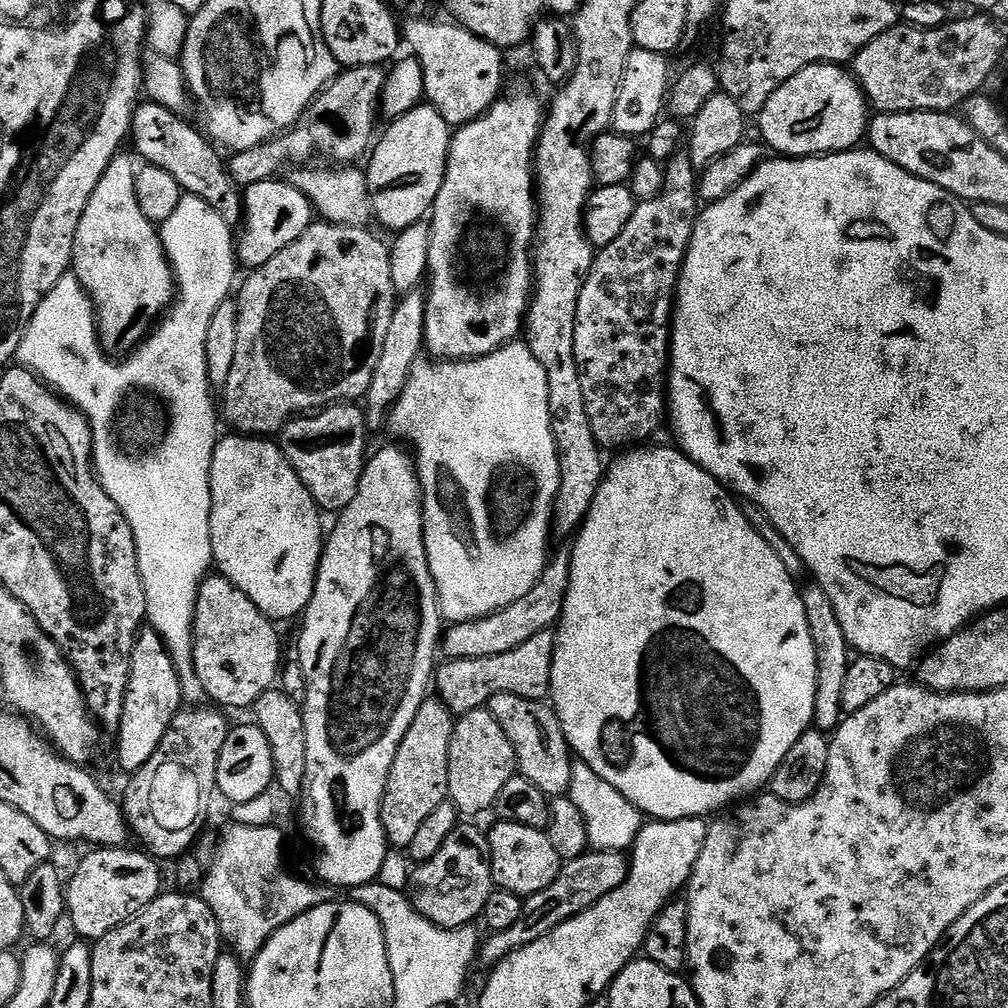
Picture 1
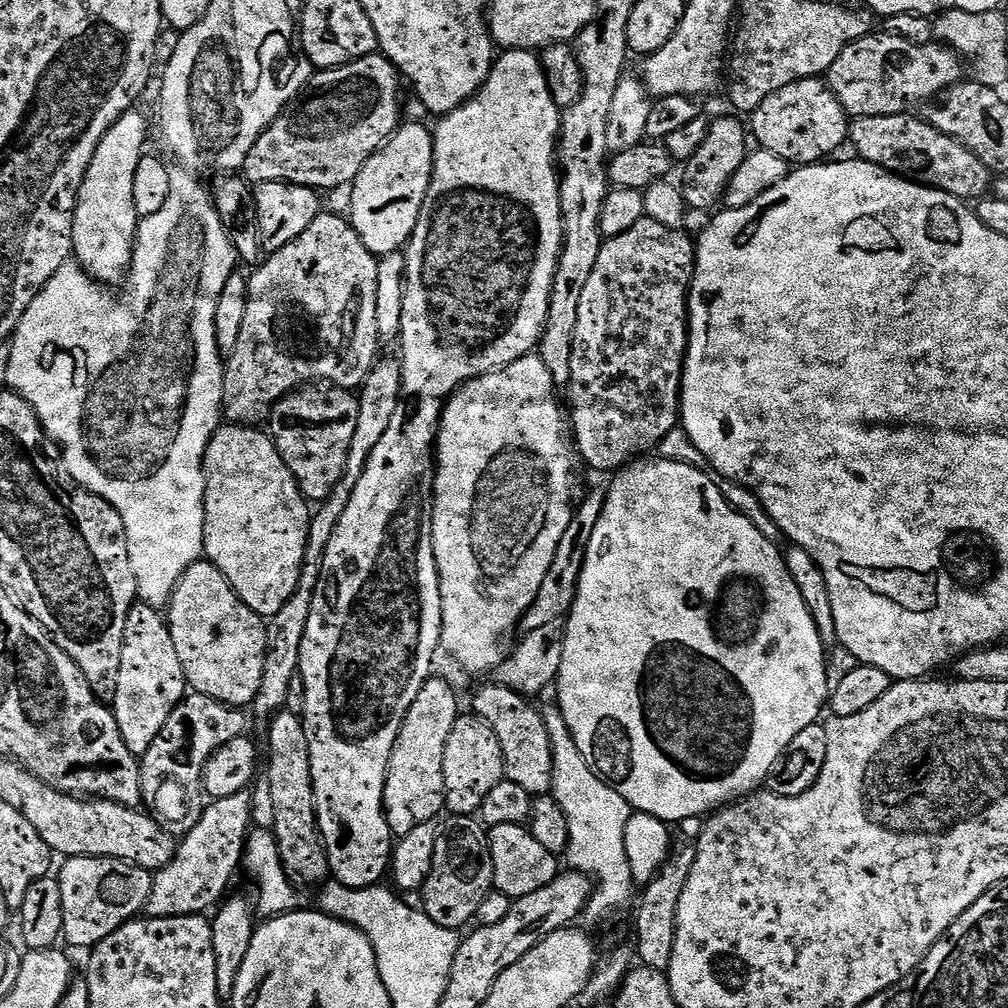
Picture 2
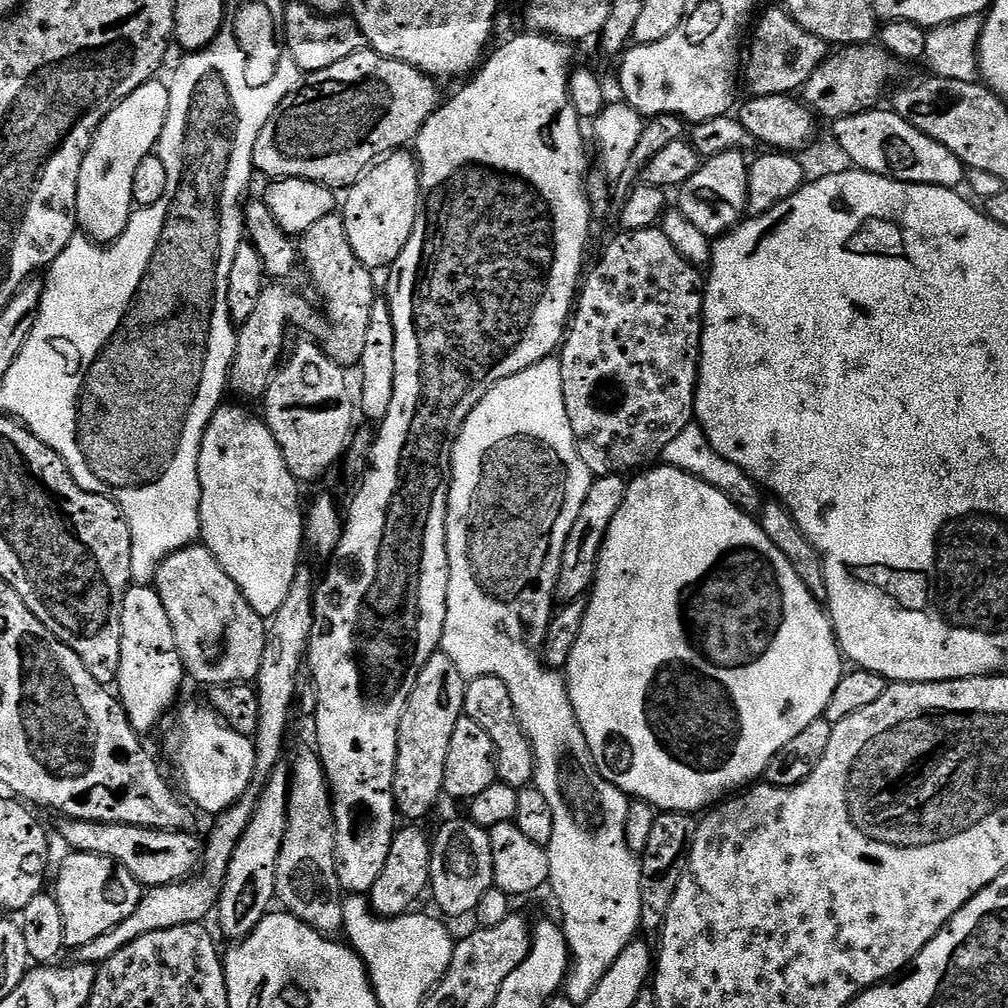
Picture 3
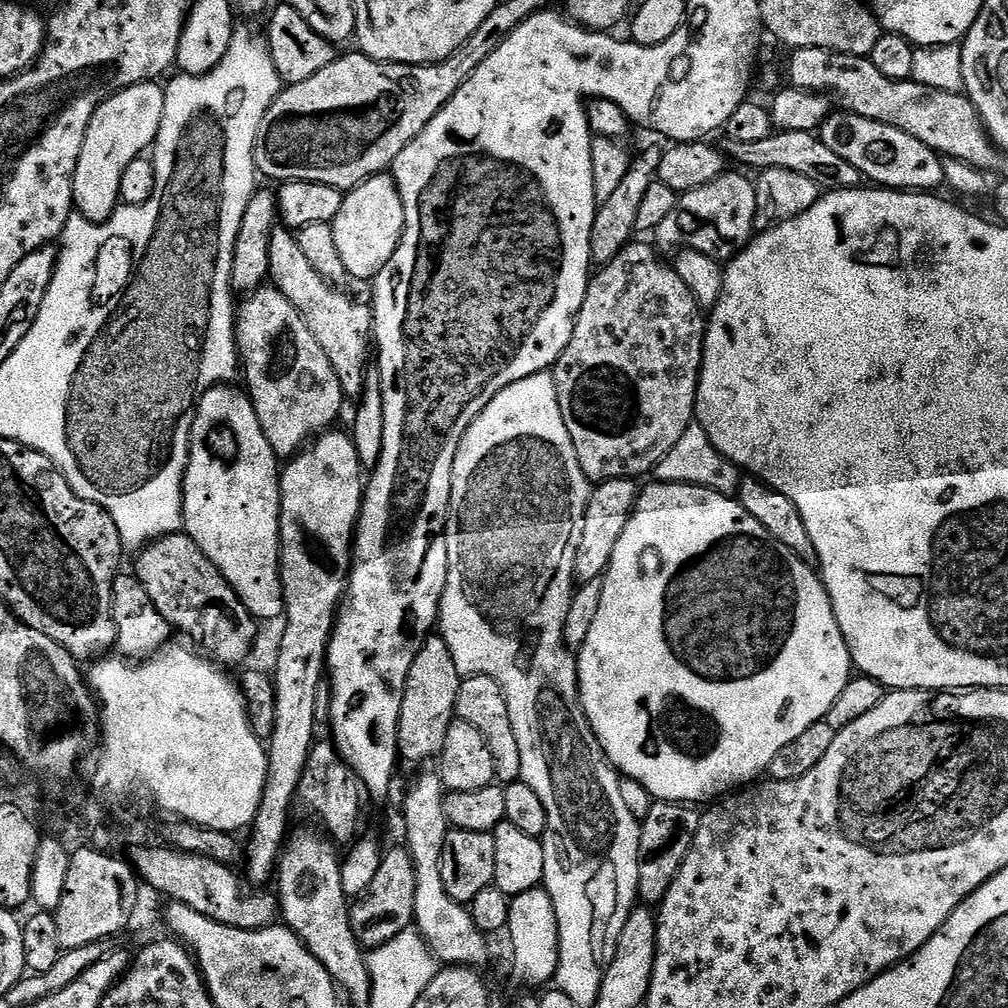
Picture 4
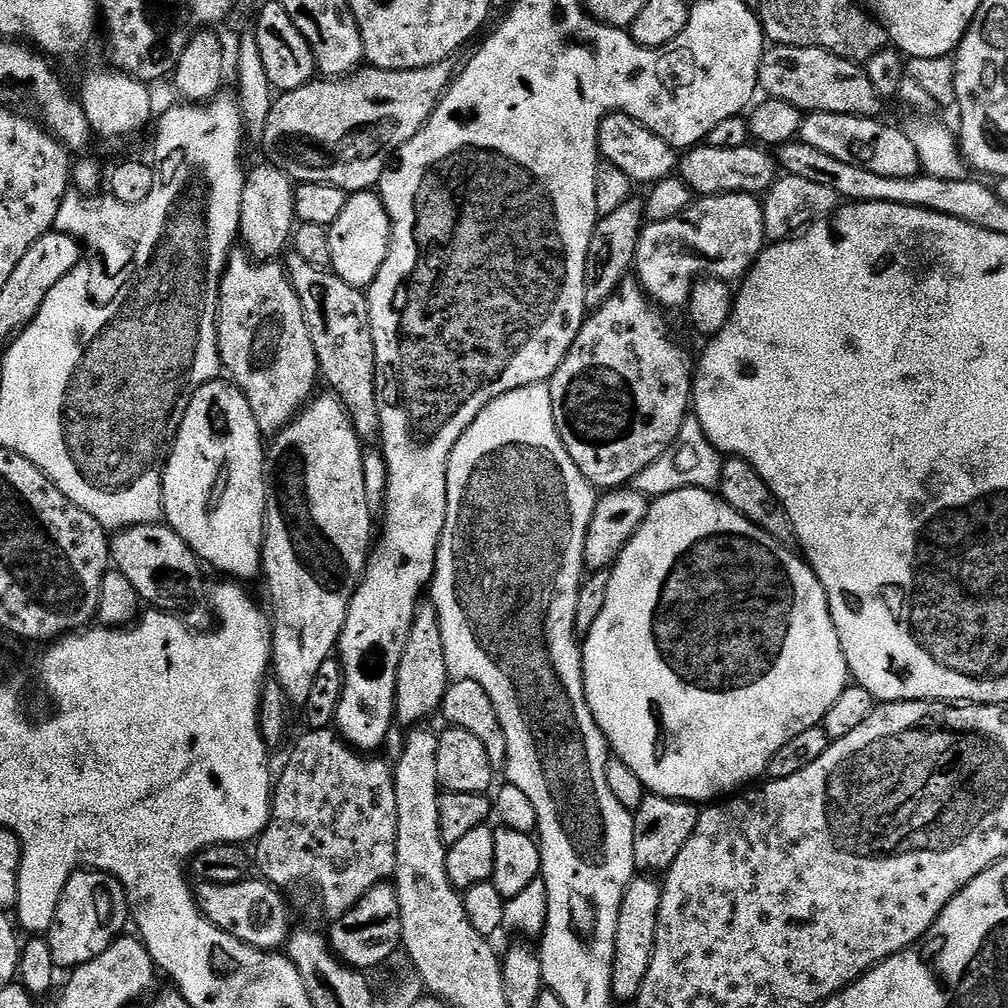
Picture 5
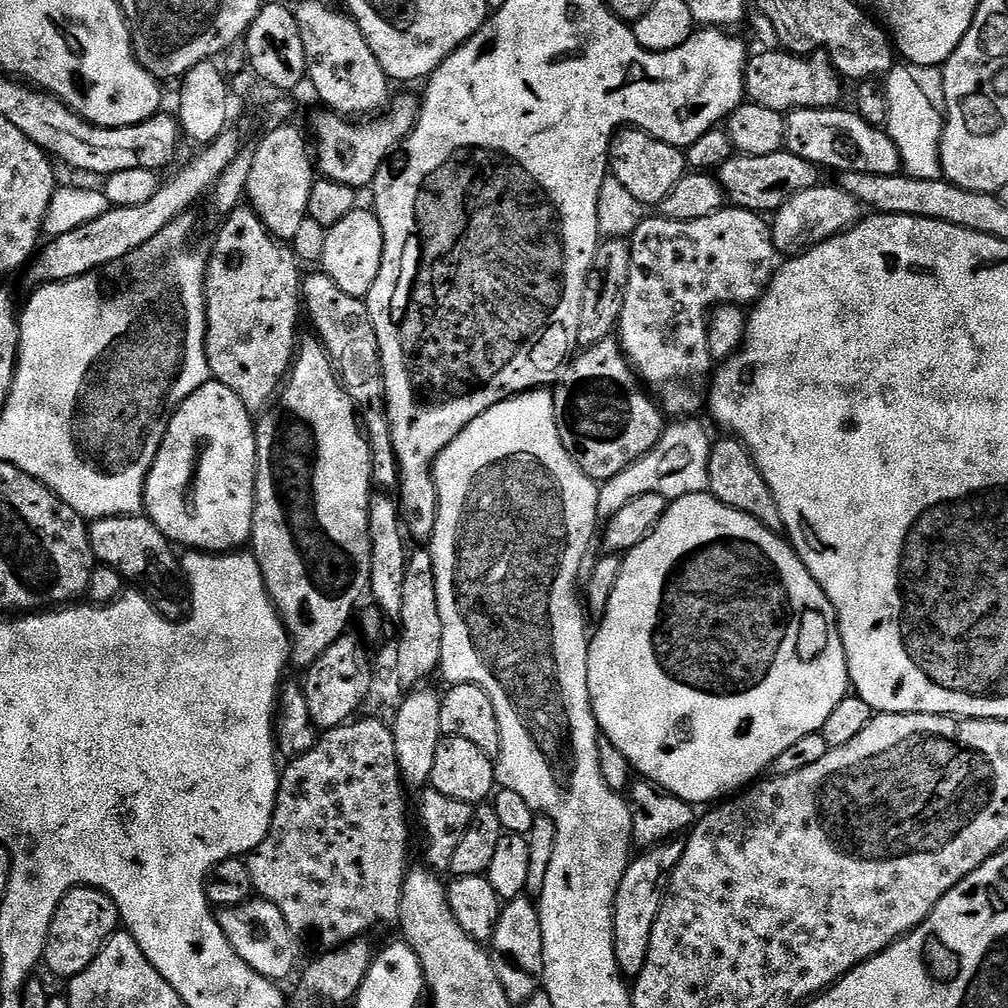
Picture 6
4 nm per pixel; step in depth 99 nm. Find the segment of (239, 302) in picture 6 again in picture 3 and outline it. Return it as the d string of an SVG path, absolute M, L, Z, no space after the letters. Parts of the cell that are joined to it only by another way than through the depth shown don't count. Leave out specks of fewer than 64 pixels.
M309 340L302 341L292 353L287 353L286 359L273 372L272 381L262 397L262 419L274 434L274 442L278 442L282 458L286 458L286 466L297 482L322 479L336 463L340 464L345 459L354 435L354 392L348 389L345 369L330 359L319 343Z

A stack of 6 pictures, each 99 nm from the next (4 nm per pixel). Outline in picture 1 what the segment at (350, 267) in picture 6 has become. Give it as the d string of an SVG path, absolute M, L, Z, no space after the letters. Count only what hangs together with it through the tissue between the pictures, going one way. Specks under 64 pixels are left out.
M427 102L402 114L387 126L384 137L382 132L371 149L372 161L366 167L366 175L375 223L395 234L421 223L431 213L432 204L446 178L448 151L454 132L448 127L446 118L442 118L442 114Z

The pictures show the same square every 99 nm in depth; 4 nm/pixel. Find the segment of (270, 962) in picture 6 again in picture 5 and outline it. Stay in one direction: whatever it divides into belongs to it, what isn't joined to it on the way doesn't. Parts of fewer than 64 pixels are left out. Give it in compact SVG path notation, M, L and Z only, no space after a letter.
M247 878L230 885L197 883L194 888L196 904L200 915L218 926L218 930L238 938L238 942L246 946L259 948L261 952L276 952L287 945L290 935L289 901L281 889L272 887L263 878L255 879Z

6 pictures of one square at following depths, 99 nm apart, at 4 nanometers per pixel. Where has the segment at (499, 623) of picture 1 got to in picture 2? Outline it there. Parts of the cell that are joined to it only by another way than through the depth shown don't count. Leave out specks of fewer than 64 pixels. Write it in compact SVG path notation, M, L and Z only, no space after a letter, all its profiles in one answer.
M596 488L584 501L575 505L570 526L566 526L566 534L562 534L562 542L558 542L558 554L554 554L554 562L550 566L550 574L546 574L546 582L542 582L542 590L538 590L538 598L526 610L518 628L527 634L555 620L564 620L572 611L572 603L578 590L578 582L582 574L582 566L586 558L586 546L590 546L590 534L594 534L594 526L598 526L598 518L604 505L605 489Z

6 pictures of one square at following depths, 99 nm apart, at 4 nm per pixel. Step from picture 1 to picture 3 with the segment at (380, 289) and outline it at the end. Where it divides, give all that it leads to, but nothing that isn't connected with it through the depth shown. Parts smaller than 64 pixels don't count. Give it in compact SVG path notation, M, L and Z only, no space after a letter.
M333 214L314 222L314 226L310 226L310 230L299 241L298 252L303 267L304 264L308 267L308 276L312 279L317 294L324 299L328 321L320 324L319 318L312 316L311 306L302 297L295 296L290 289L284 288L288 286L265 287L262 298L258 298L258 306L254 306L254 314L250 314L246 323L239 325L236 333L236 357L232 359L228 374L231 391L236 391L248 400L255 396L256 399L263 397L264 391L268 389L272 374L281 363L285 351L284 335L288 332L288 320L296 319L298 323L304 324L309 319L309 326L317 327L315 339L322 345L324 353L341 368L351 369L351 364L352 367L359 365L362 358L362 350L366 346L366 330L370 326L370 314L378 299L378 292L372 281L373 273L348 248L343 219Z

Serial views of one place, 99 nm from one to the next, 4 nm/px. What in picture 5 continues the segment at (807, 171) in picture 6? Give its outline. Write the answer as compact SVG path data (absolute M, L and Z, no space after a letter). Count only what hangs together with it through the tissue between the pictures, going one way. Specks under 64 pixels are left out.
M707 142L687 149L679 157L678 175L692 188L697 197L721 196L727 192L745 192L757 198L774 186L778 178L778 165L775 155L755 143L734 146L734 150L726 150L722 146L710 146Z

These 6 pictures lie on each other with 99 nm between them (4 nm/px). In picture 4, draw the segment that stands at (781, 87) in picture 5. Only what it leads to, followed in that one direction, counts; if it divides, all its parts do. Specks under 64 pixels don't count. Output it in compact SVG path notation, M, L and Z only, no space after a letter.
M798 48L789 56L792 57L788 60L787 83L791 87L801 88L807 92L823 92L837 101L840 99L844 103L841 105L853 116L870 118L874 122L894 126L910 134L910 138L918 138L918 142L930 146L935 152L939 152L941 157L948 160L961 160L963 164L969 164L989 174L995 174L1003 166L1005 153L988 135L974 102L968 99L967 95L947 93L946 90L934 89L931 86L919 84L913 79L891 80L884 77L867 56L852 56L848 52L831 52L821 48Z

